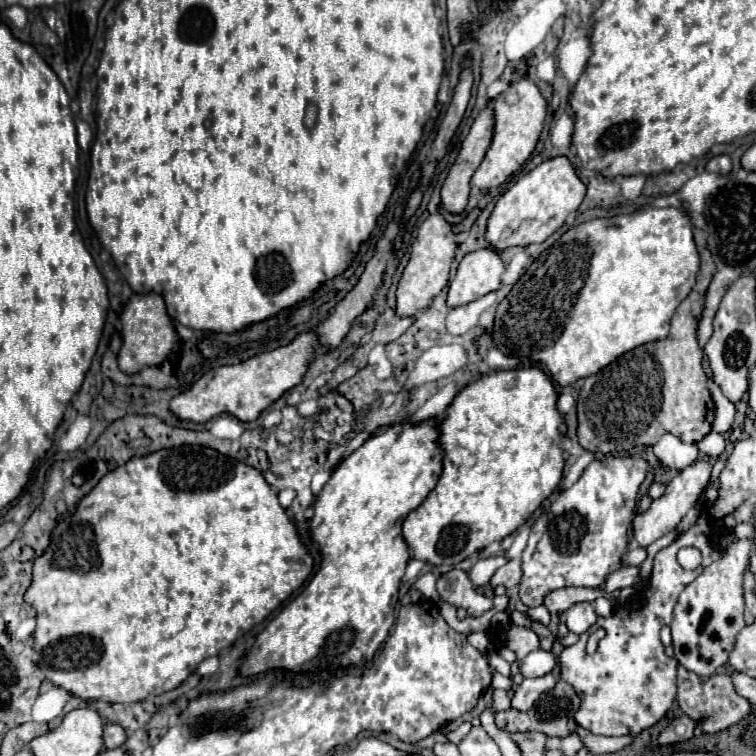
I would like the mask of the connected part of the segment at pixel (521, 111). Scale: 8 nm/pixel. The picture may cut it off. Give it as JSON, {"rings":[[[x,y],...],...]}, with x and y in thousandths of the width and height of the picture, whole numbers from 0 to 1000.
{"rings":[[[700,103],[679,108],[660,130],[649,132],[647,140],[655,146],[655,177],[649,196],[642,204],[642,212],[623,235],[623,246],[631,246],[634,251],[649,251],[663,246],[679,228],[684,228],[697,214],[713,188],[724,156],[724,132],[713,122],[710,111]]]}

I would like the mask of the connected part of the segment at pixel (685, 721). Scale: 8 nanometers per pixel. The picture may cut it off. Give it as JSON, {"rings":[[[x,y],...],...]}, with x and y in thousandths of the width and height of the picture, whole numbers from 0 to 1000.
{"rings":[[[898,947],[898,950],[890,950],[885,955],[885,960],[872,971],[869,981],[872,984],[893,984],[893,981],[903,981],[903,979],[911,979],[917,976],[917,966],[919,966],[922,955],[911,947]]]}

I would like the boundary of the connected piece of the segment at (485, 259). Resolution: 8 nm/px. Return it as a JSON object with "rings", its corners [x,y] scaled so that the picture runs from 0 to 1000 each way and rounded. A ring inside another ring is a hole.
{"rings":[[[636,328],[620,333],[594,378],[591,402],[597,407],[620,402],[647,386],[655,386],[663,378],[663,365],[668,362],[668,344],[652,328]]]}

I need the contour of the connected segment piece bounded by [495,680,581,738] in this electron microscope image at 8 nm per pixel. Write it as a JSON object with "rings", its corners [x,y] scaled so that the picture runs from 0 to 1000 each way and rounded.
{"rings":[[[739,899],[737,907],[729,915],[724,915],[716,926],[710,926],[710,931],[705,931],[702,939],[684,942],[684,939],[673,937],[668,942],[660,942],[657,950],[655,950],[655,955],[657,955],[660,966],[668,966],[673,971],[713,966],[713,968],[718,968],[724,974],[739,974],[739,976],[745,976],[745,974],[753,974],[753,971],[758,971],[763,966],[763,958],[761,958],[758,947],[761,947],[761,942],[763,942],[766,934],[769,934],[769,923],[763,921],[763,915],[758,915],[758,907],[750,905],[750,902],[745,902],[745,899]]]}

